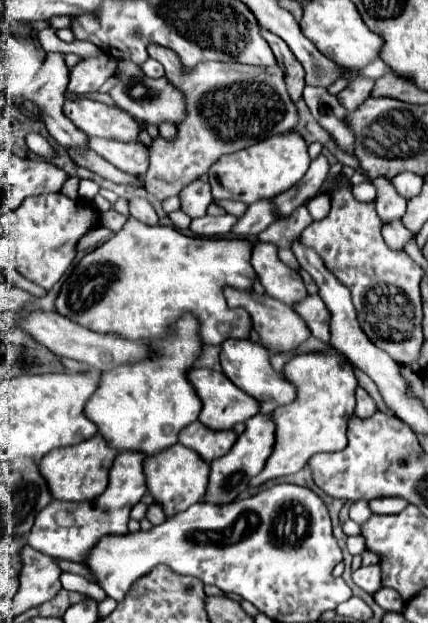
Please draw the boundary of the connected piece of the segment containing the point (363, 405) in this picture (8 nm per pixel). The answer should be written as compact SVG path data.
M357 387L357 407L355 407L355 415L367 417L367 415L373 415L375 411L377 411L377 405L375 405L373 397L363 387Z

